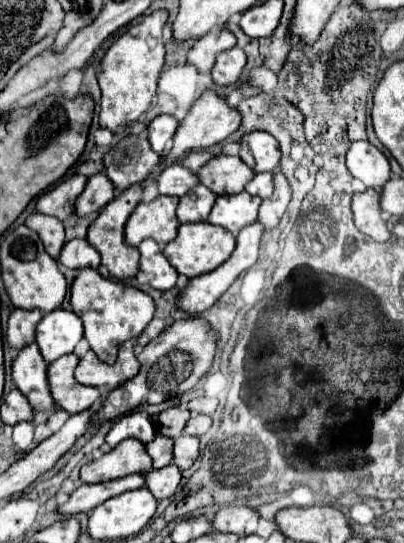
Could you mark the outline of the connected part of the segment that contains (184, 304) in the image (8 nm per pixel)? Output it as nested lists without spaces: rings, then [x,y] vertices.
[[[254,221],[252,225],[246,225],[246,227],[238,233],[238,237],[236,237],[236,249],[234,249],[234,253],[232,253],[220,267],[216,267],[216,269],[210,271],[208,275],[200,275],[200,277],[190,279],[188,285],[180,289],[180,293],[178,293],[178,309],[184,311],[184,313],[190,315],[190,317],[200,315],[202,311],[208,311],[208,309],[224,295],[224,291],[226,291],[244,271],[248,271],[248,269],[256,263],[262,233],[264,233],[264,225],[262,225],[260,221]]]

